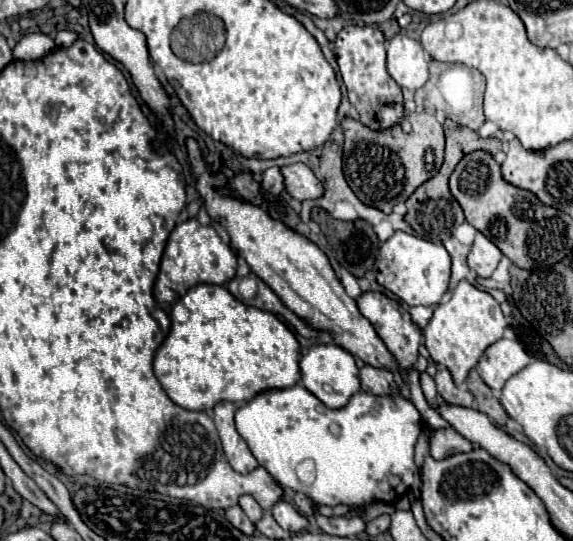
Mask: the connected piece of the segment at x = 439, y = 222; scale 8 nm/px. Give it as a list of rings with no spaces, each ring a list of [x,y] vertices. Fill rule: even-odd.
[[[446,159],[443,163],[443,167],[439,169],[439,173],[429,179],[427,183],[423,183],[423,187],[419,187],[419,191],[415,191],[415,195],[411,195],[411,199],[405,201],[407,205],[407,215],[405,215],[405,221],[411,225],[411,229],[423,237],[423,239],[429,239],[429,241],[443,241],[445,235],[453,233],[453,229],[457,225],[461,225],[465,221],[463,217],[463,209],[461,205],[453,199],[451,191],[449,191],[449,175],[453,173],[455,169]]]

